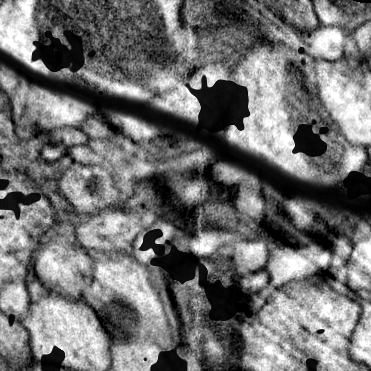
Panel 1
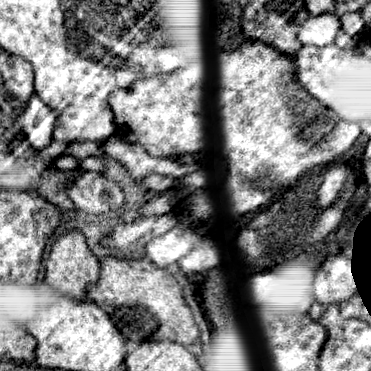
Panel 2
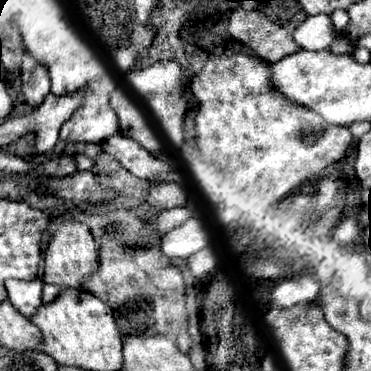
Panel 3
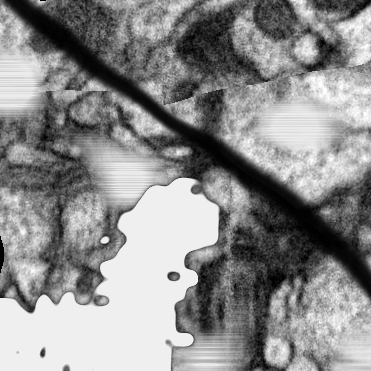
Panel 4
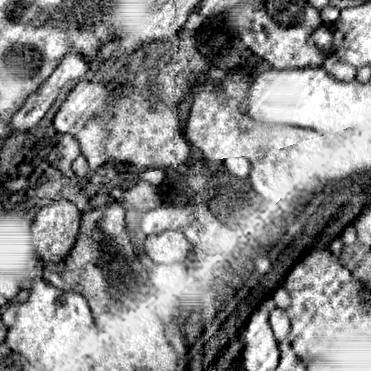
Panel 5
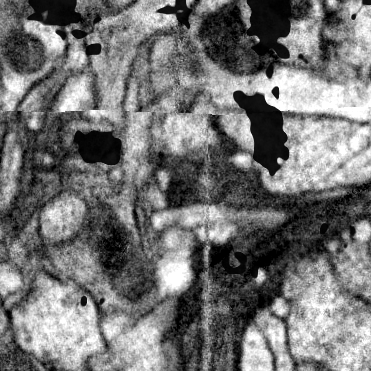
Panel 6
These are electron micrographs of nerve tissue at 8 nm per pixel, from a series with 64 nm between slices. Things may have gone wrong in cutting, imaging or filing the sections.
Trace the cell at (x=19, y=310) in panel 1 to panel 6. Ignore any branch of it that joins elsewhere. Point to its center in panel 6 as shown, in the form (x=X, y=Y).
(x=3, y=278)

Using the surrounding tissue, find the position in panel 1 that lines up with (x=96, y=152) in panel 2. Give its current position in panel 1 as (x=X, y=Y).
(x=80, y=140)

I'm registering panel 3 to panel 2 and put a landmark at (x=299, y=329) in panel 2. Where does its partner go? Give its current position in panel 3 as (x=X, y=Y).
(x=321, y=336)

